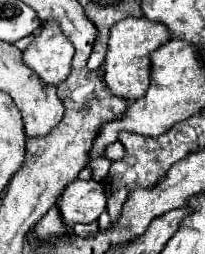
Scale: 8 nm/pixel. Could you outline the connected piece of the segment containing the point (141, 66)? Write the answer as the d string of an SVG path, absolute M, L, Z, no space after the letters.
M127 17L119 21L117 25L113 25L111 35L109 35L105 63L103 63L103 71L105 71L103 77L109 91L127 101L141 99L149 87L149 53L153 53L157 47L161 47L169 39L171 37L161 23L153 23L145 17L141 19Z

